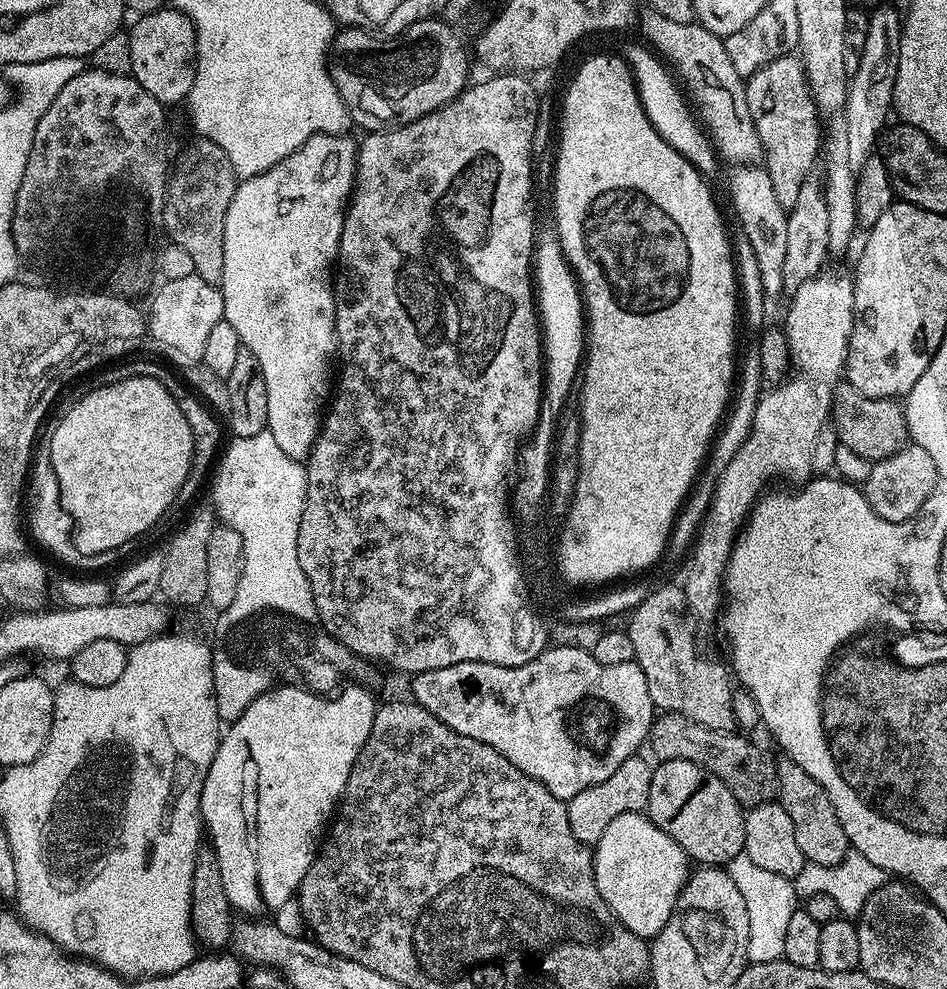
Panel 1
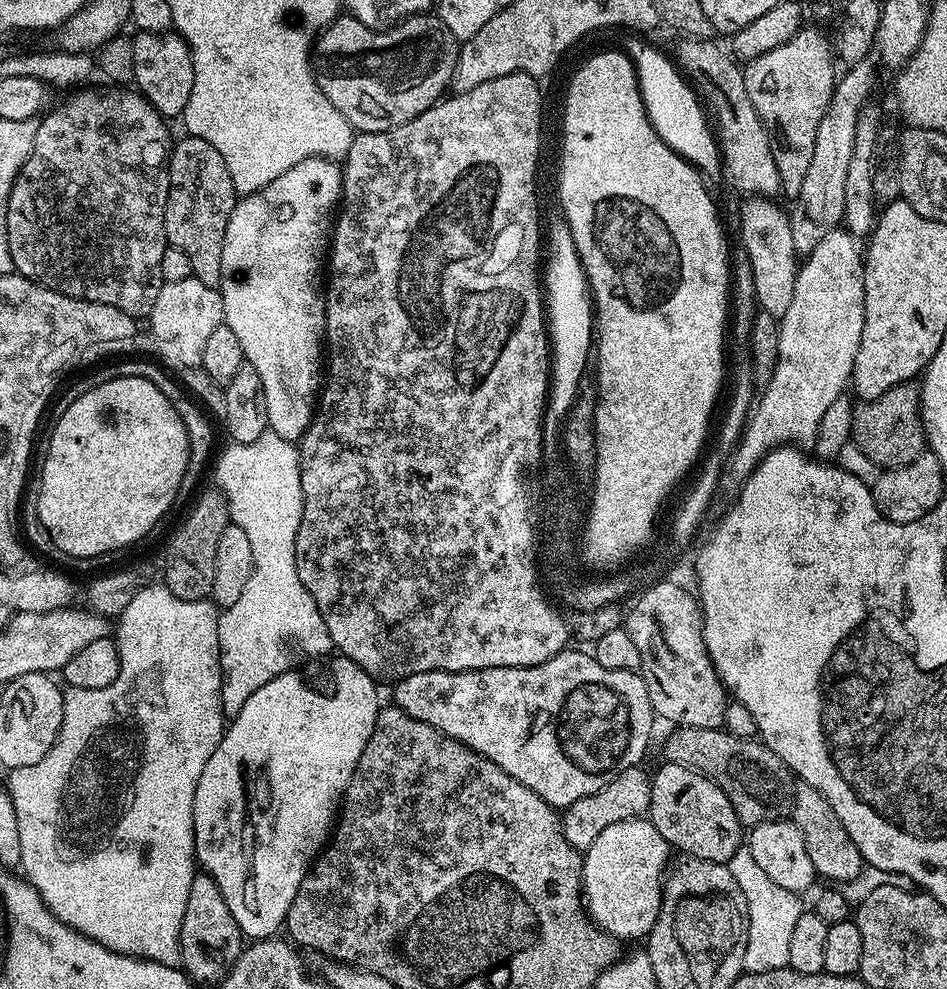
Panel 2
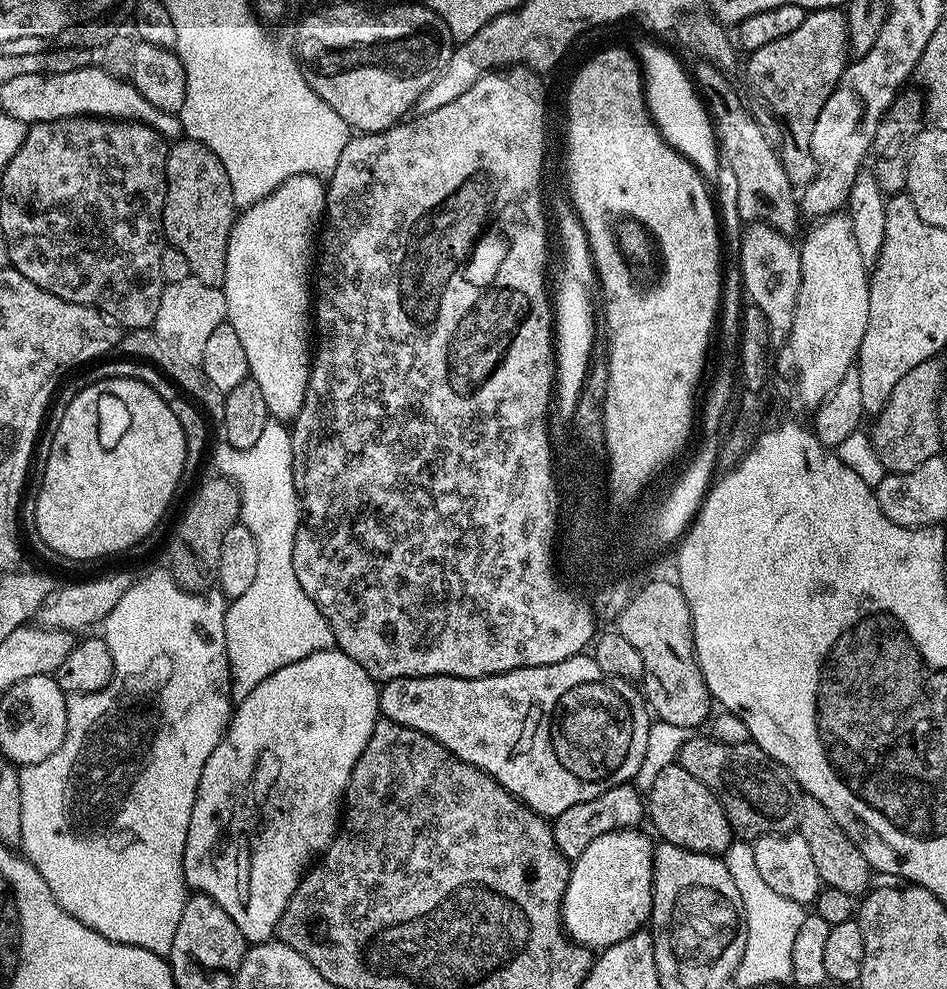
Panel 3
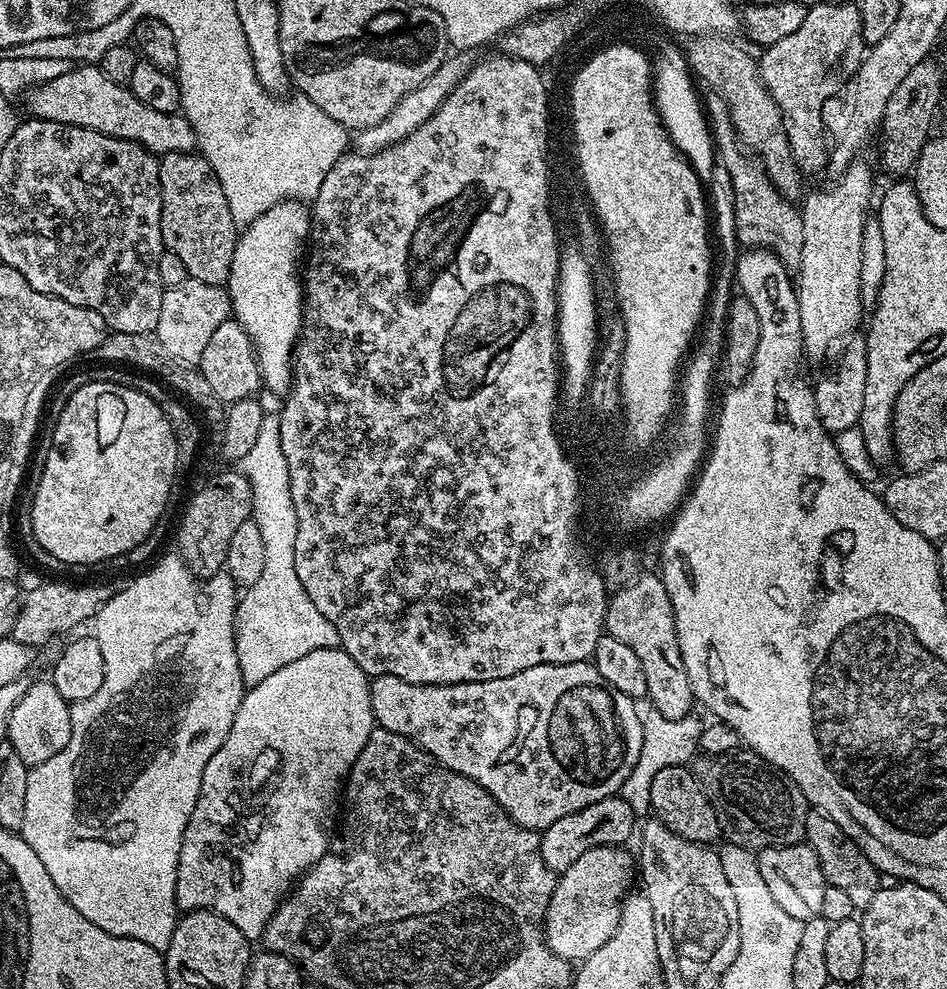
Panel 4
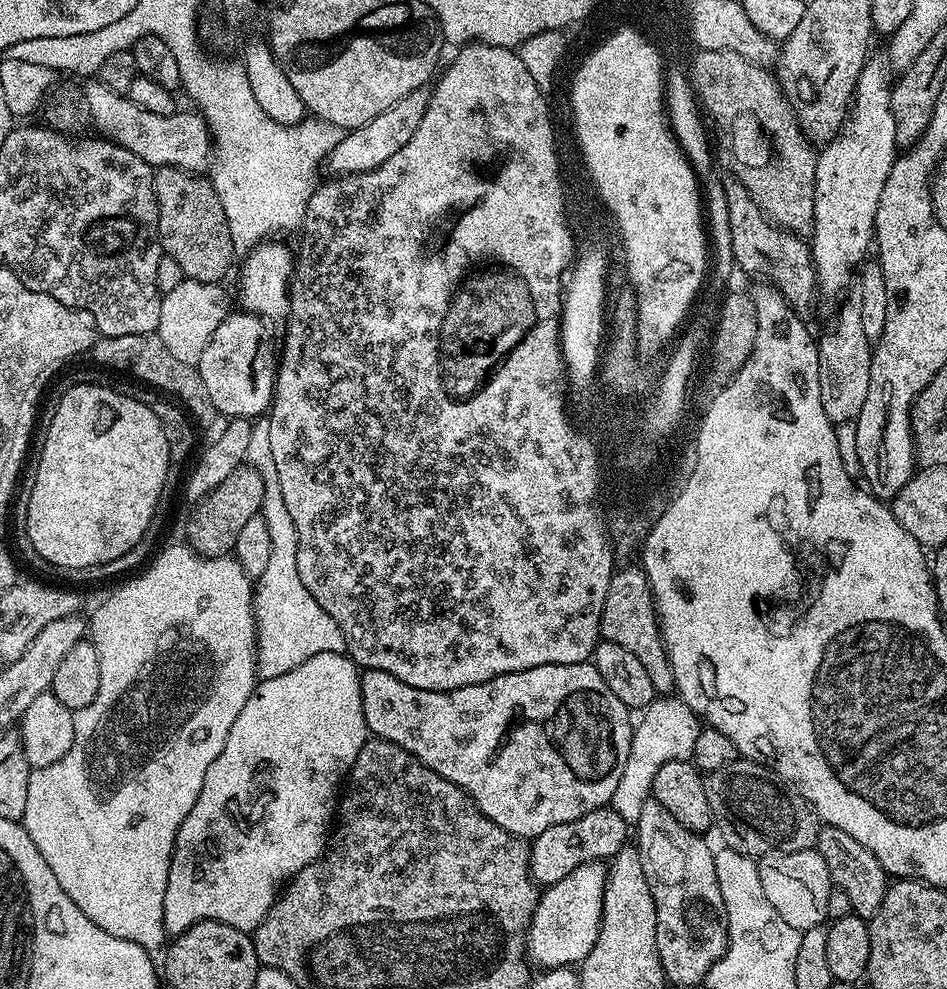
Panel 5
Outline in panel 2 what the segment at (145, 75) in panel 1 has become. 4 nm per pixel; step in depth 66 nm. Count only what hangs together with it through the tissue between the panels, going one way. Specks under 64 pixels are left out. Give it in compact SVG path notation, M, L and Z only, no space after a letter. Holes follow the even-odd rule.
M175 30L167 32L137 31L131 37L134 50L135 87L165 118L183 117L186 102L190 102L190 90L194 90L194 62L192 51L183 36Z

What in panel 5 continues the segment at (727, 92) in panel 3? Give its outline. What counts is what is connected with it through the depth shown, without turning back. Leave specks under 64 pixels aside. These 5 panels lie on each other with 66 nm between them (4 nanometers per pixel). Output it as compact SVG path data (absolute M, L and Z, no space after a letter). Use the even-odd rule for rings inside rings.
M732 178L729 181L724 188L724 208L728 211L728 244L737 266L746 275L774 285L792 308L801 314L807 313L812 299L818 296L811 247L805 241L803 244L797 233L786 232L773 224L740 180Z

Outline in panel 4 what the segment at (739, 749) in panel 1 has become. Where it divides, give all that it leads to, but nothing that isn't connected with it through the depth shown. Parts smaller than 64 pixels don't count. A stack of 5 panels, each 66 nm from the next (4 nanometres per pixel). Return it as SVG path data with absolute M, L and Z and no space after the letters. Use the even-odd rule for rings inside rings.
M737 750L729 756L700 754L691 761L690 771L703 788L727 843L759 853L765 848L781 848L804 840L810 811L808 799L793 780L756 753Z

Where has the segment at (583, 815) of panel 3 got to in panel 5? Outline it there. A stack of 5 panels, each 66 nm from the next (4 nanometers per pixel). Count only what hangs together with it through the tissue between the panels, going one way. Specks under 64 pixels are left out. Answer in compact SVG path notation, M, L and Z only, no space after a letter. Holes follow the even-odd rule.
M605 806L578 818L574 822L562 822L558 826L550 826L550 830L542 830L531 841L530 870L532 879L537 885L547 886L554 882L562 882L566 874L578 870L578 866L593 862L608 862L625 847L630 836L630 824L623 820L622 815L611 806Z

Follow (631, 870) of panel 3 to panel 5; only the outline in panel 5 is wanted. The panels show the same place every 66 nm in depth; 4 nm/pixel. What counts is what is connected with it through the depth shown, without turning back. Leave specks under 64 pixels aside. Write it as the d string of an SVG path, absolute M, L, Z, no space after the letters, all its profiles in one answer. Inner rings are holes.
M593 862L578 866L578 870L566 874L562 882L554 882L541 891L532 925L526 933L526 956L533 965L541 964L539 967L544 970L567 968L587 958L590 950L594 950L594 942L598 942L607 881L607 867Z

